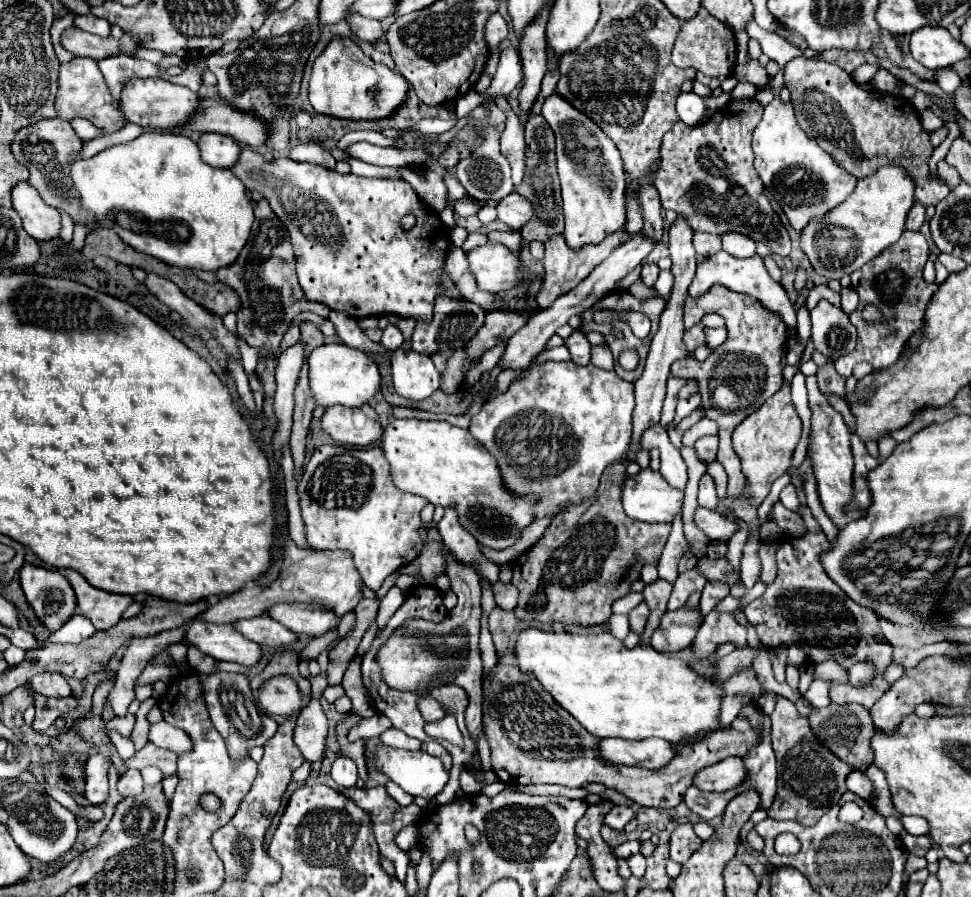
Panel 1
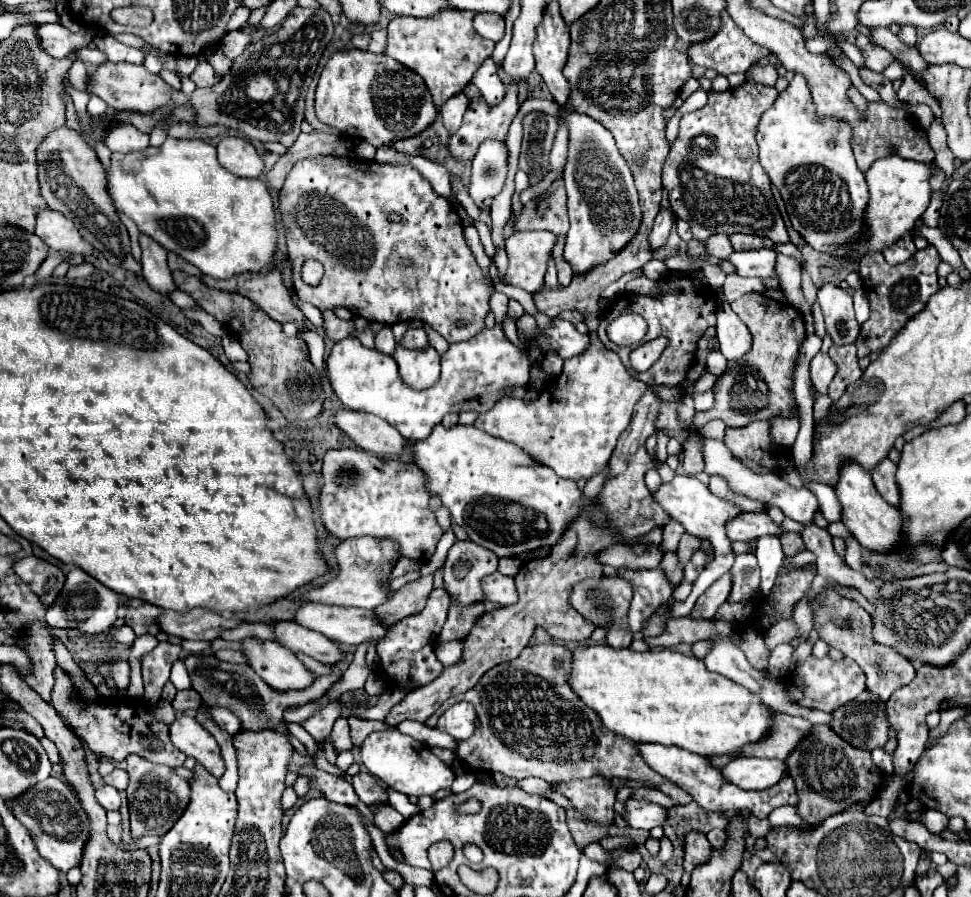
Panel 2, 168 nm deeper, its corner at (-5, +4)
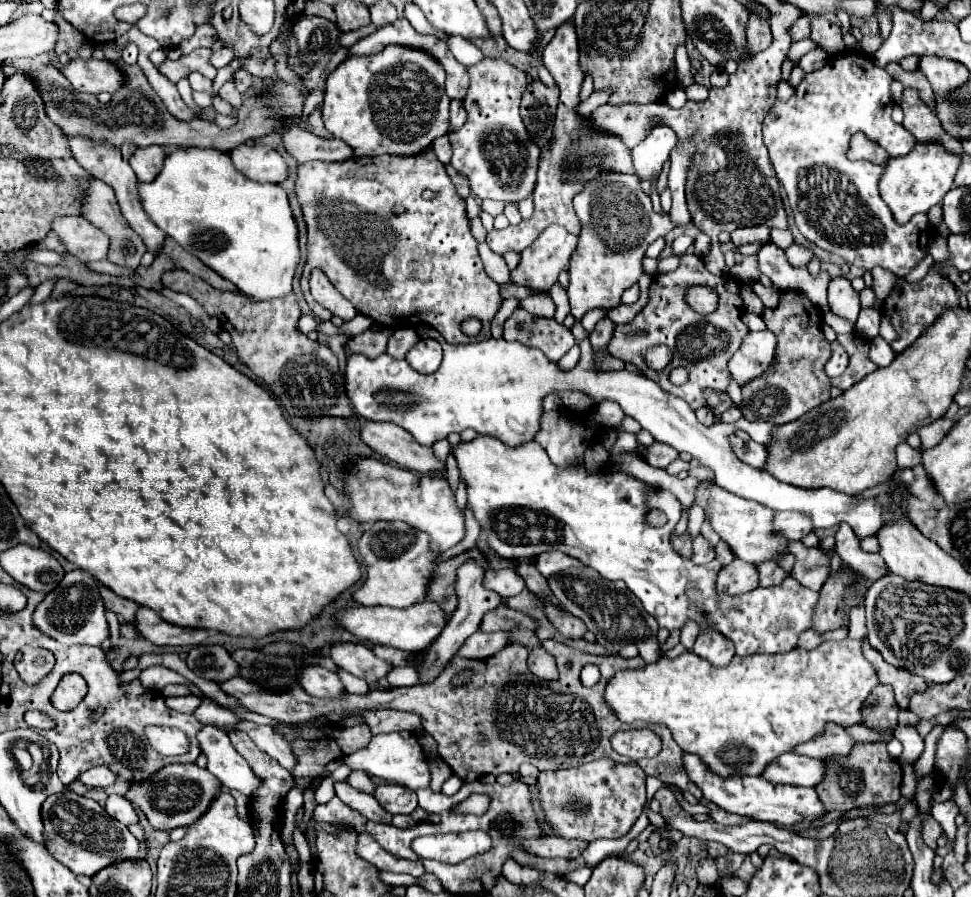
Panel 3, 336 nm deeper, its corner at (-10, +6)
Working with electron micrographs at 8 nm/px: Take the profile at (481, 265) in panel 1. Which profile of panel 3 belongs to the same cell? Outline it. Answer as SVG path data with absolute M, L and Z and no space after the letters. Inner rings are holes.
M556 224L548 226L534 240L534 244L530 244L526 250L520 252L520 264L516 266L516 270L512 270L514 284L522 284L522 286L528 286L534 290L548 292L552 288L552 284L558 280L558 274L568 268L568 258L574 252L576 244L578 244L578 236L566 232L566 228L556 226Z

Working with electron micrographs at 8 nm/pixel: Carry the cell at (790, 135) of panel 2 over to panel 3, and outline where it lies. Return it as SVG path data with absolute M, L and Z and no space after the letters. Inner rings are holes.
M842 52L834 56L832 64L822 66L816 72L810 72L796 86L790 100L776 100L764 118L764 144L770 152L772 166L780 184L784 186L794 220L804 238L814 242L818 248L842 256L848 264L870 270L872 266L882 266L896 276L906 276L926 254L926 244L932 234L926 214L914 216L908 224L898 224L892 218L890 208L878 194L878 180L884 166L876 166L868 160L848 160L846 150L850 136L854 132L864 132L870 140L882 144L890 158L908 154L916 140L902 126L892 120L892 94L890 94L892 76L884 68L878 68L866 52Z

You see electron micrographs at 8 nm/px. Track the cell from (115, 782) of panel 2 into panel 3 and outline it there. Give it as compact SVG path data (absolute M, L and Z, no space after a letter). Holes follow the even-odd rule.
M94 766L94 768L86 770L84 774L80 774L78 780L84 782L88 788L96 788L96 786L108 788L108 786L112 786L116 782L116 778L118 776L112 770L106 770L106 766Z

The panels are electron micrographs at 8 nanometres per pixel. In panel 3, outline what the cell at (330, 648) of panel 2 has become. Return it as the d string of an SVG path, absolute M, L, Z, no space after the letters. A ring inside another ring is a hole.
M336 642L328 648L330 658L334 664L358 678L364 678L368 684L374 684L378 678L386 676L390 672L390 664L376 658L372 650L364 644L352 644L352 642Z

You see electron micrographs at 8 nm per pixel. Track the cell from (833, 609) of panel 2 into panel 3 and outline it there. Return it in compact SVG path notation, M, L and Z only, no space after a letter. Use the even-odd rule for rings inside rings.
M868 638L862 640L862 654L864 658L874 666L874 670L878 670L878 680L882 684L890 684L894 688L896 694L896 702L900 708L908 706L908 700L914 692L920 692L926 688L926 680L922 680L922 676L918 674L910 674L908 670L890 666L880 654L878 650L874 650L868 642Z

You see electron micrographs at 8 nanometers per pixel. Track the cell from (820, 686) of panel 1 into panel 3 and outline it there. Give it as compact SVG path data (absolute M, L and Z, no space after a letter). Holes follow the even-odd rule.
M840 640L840 642L822 642L822 646L814 648L814 650L790 650L786 654L754 654L754 656L746 656L746 658L736 658L724 666L724 668L716 668L712 666L710 662L698 658L694 652L684 652L676 658L666 658L666 656L660 656L658 662L654 664L646 664L642 668L636 668L636 670L618 670L610 682L606 684L606 690L604 690L604 700L606 704L610 706L610 710L618 716L620 722L624 724L634 724L634 722L648 722L648 724L662 724L662 726L668 726L670 732L672 732L672 738L678 742L678 746L682 746L684 752L690 752L690 754L698 754L704 764L708 764L708 768L720 776L734 776L734 774L740 774L740 776L760 776L764 766L770 764L776 756L784 754L784 752L790 752L796 744L800 742L806 742L810 738L816 738L818 734L822 734L824 730L824 722L836 722L840 726L850 726L850 724L860 724L862 722L862 716L860 716L860 706L864 702L864 698L870 694L870 690L878 684L878 678L876 678L876 672L872 668L872 664L862 656L862 650L860 650L862 642L860 640Z

